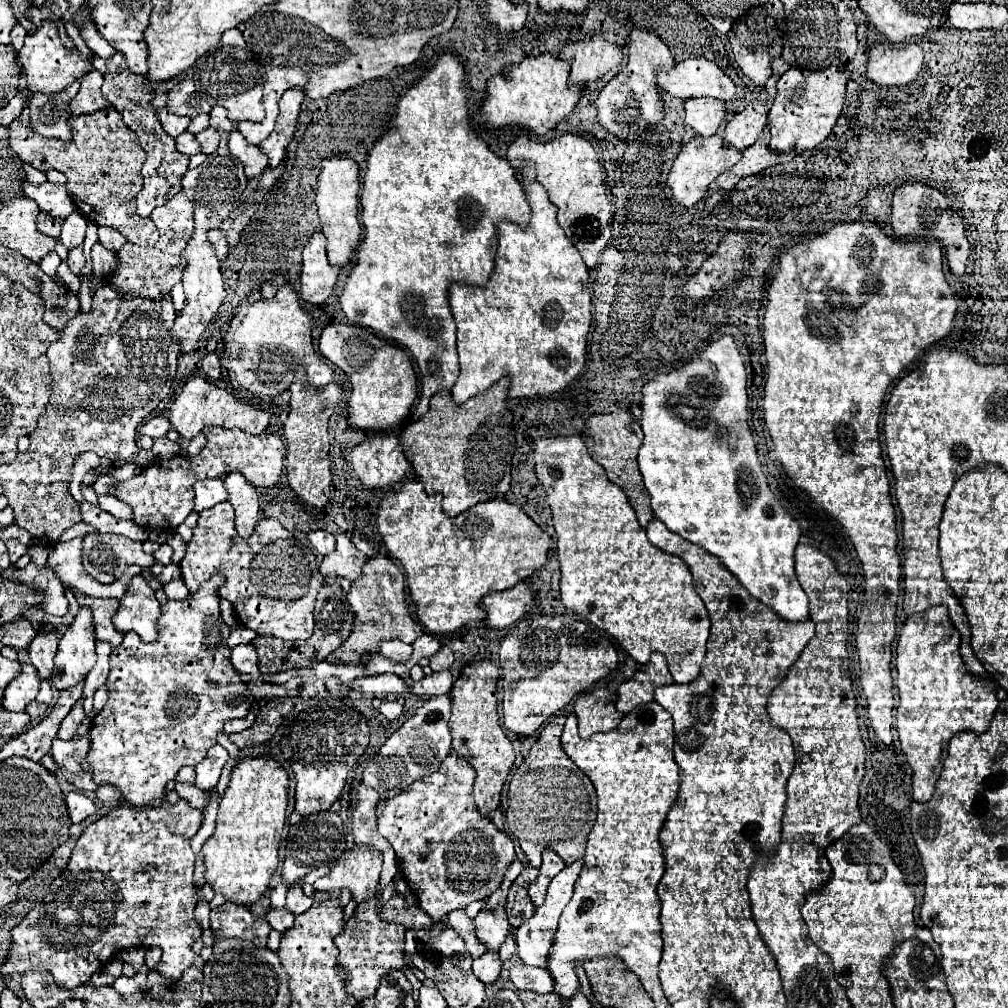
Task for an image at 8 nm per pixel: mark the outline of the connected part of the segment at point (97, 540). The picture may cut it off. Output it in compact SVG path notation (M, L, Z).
M90 533L82 545L84 571L98 583L114 583L122 577L126 567L152 567L154 555L142 551L142 543L114 533Z

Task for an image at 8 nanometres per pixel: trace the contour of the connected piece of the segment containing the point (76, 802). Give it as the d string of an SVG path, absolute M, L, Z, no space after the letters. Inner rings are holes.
M76 791L66 793L66 805L68 805L68 815L72 823L82 823L86 817L90 817L96 811L94 801L88 795L76 793Z

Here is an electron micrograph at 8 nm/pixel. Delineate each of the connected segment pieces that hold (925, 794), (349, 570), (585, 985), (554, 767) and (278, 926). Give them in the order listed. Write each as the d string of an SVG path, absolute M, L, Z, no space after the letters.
M928 607L920 615L906 617L896 649L896 687L900 693L898 735L902 751L914 771L914 801L928 801L942 773L942 765L952 735L974 729L984 733L998 707L996 683L992 679L976 679L964 667L960 657L960 633L952 627L948 607Z
M336 539L336 551L322 559L320 573L324 577L334 575L356 581L362 573L364 563L366 563L364 553L360 553L350 539Z
M577 966L577 967L575 967L575 972L580 981L582 991L584 991L584 995L586 995L586 997L588 997L588 999L590 999L590 1003L596 1003L596 999L592 996L591 985L587 978L585 970L581 966Z
M554 717L548 721L528 757L516 773L510 775L500 801L506 829L518 839L528 863L536 869L540 867L540 855L544 849L554 849L566 865L582 859L590 827L594 825L598 813L594 785L560 747L562 727L564 717Z
M270 907L268 913L266 913L266 921L270 923L272 929L284 933L286 929L292 927L292 923L294 923L294 915L292 915L286 907L284 907L284 909L274 909L274 907Z

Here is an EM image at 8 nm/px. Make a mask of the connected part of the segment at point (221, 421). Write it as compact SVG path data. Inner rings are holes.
M190 375L186 381L182 393L178 399L172 403L168 411L168 419L172 427L184 437L184 439L194 439L206 425L220 425L226 429L238 427L246 433L264 433L270 427L270 413L264 409L258 409L256 405L250 405L248 401L240 401L226 389L220 389L214 385L206 375Z

